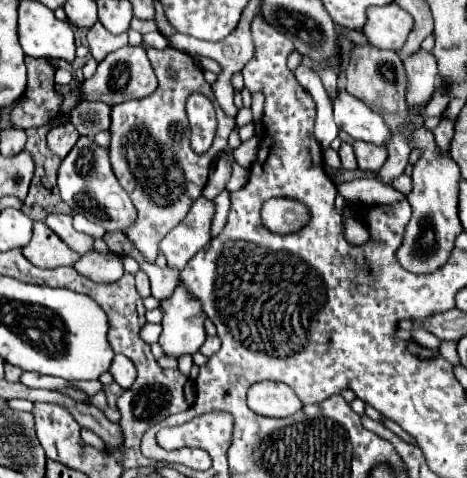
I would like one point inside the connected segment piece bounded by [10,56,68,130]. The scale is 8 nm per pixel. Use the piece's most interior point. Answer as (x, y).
(41, 103)

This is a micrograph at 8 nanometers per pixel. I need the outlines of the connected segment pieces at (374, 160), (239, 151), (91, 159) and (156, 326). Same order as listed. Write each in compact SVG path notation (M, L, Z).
M356 142L354 152L358 158L358 168L364 172L380 170L386 156L388 156L384 146L374 146L374 144L366 144L366 142Z
M250 138L246 142L242 142L236 150L234 150L234 160L242 166L242 168L250 168L252 162L256 160L256 152L258 152L258 138Z
M80 136L76 146L62 160L58 170L58 188L60 188L62 200L74 212L84 214L90 222L100 224L104 230L126 232L136 222L136 208L112 172L112 166L108 160L108 148L98 146L88 136Z
M146 323L144 328L140 330L140 336L142 336L142 340L144 342L148 342L148 344L154 344L154 342L158 342L158 338L160 338L162 332L162 326L160 323Z

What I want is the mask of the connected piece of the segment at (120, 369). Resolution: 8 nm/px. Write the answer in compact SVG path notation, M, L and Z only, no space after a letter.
M116 354L114 356L114 362L112 362L112 366L110 366L110 372L112 372L112 376L114 376L114 380L122 386L122 388L130 388L132 384L134 384L134 380L136 380L136 368L134 368L134 364L132 364L132 360L128 362L124 356L120 356L120 354Z

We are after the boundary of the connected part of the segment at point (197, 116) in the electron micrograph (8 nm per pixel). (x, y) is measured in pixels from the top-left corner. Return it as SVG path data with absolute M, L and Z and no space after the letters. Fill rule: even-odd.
M192 94L186 104L188 120L192 126L192 148L196 152L206 152L212 144L216 132L216 116L212 102L202 94Z

